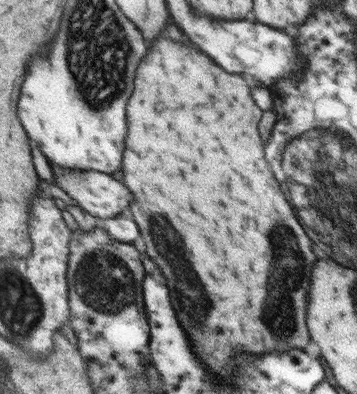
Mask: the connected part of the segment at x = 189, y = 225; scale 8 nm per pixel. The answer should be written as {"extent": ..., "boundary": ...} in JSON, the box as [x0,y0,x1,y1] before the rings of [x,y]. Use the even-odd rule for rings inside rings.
{"extent":[122,37,316,375],"boundary":[[[158,37],[150,43],[150,53],[146,53],[142,65],[138,65],[134,97],[130,97],[130,105],[126,105],[126,117],[130,117],[130,133],[126,133],[126,161],[122,161],[122,175],[126,185],[130,185],[130,193],[134,193],[130,218],[140,233],[141,246],[146,243],[144,251],[150,253],[150,257],[162,265],[162,273],[170,277],[178,317],[182,317],[182,325],[190,329],[198,355],[204,355],[202,363],[214,375],[234,375],[228,365],[230,359],[224,359],[232,357],[234,351],[258,355],[294,347],[302,349],[308,341],[304,327],[308,265],[312,265],[316,257],[310,251],[310,239],[292,215],[288,201],[282,197],[278,183],[262,157],[262,139],[256,131],[260,109],[254,105],[244,79],[236,73],[222,71],[194,49]],[[136,205],[140,211],[150,213],[142,215],[142,223],[140,217],[136,217]],[[152,213],[166,213],[160,217],[164,217],[168,227],[180,237],[180,249],[184,249],[182,253],[184,257],[190,257],[190,261],[166,261],[156,251],[150,229],[154,225]]]}

